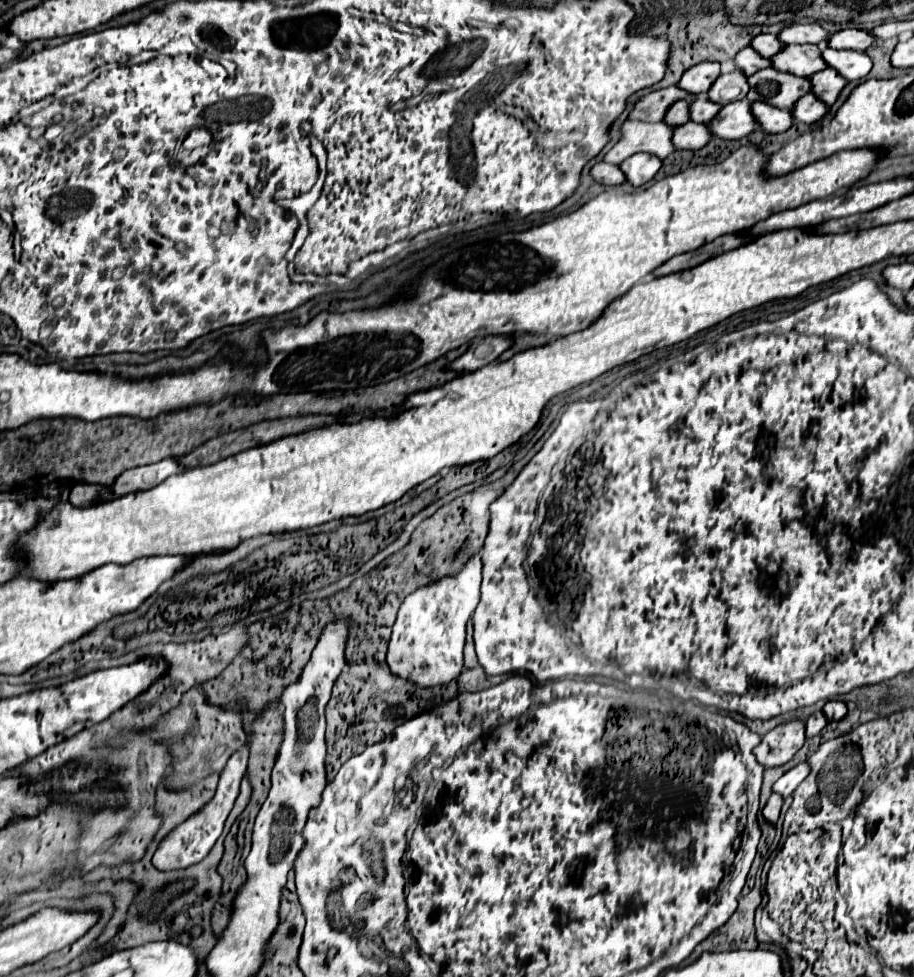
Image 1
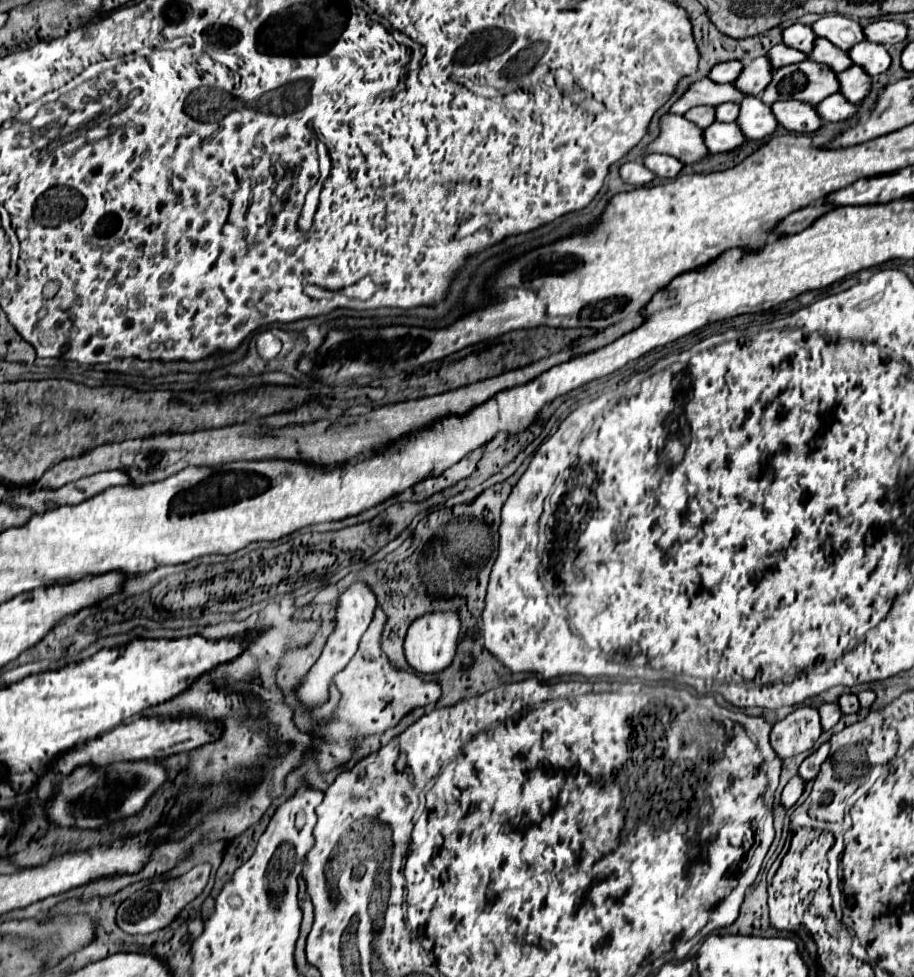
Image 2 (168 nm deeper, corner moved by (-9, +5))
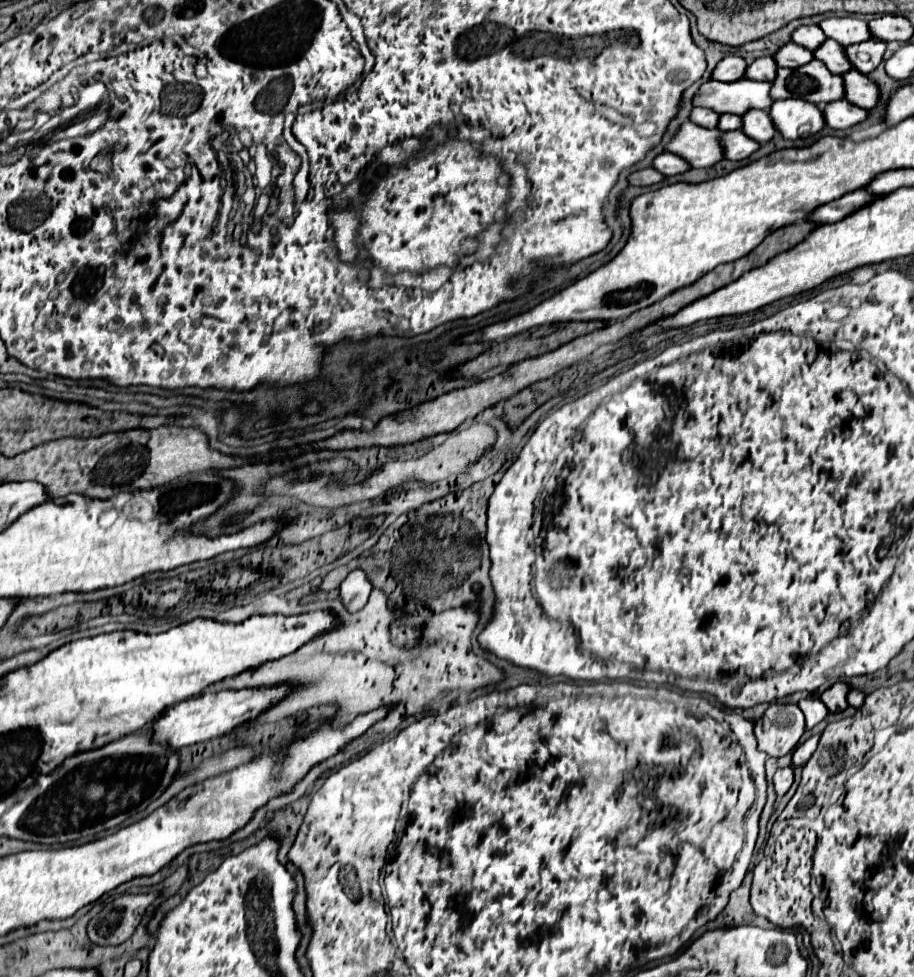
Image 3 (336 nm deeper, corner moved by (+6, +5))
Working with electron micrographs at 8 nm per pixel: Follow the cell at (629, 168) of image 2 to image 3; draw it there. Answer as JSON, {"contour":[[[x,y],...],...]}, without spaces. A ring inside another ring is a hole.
{"contour":[[[648,167],[648,169],[642,169],[642,171],[636,171],[630,175],[630,185],[640,185],[640,187],[650,187],[650,185],[656,185],[664,179],[664,175],[660,171],[656,171],[654,167]]]}

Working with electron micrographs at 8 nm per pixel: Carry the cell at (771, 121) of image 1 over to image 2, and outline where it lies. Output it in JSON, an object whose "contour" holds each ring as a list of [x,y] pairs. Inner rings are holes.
{"contour":[[[775,101],[771,105],[775,119],[791,133],[813,133],[819,129],[819,113],[815,111],[813,105],[809,103],[799,103],[799,101]]]}

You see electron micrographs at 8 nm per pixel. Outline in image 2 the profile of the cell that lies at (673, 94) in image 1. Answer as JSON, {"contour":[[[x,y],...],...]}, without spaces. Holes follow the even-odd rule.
{"contour":[[[701,79],[701,81],[695,81],[689,85],[689,89],[671,105],[671,113],[677,113],[677,115],[683,115],[685,111],[689,111],[691,107],[695,105],[711,105],[711,107],[717,107],[719,103],[725,103],[725,101],[735,101],[735,103],[741,103],[745,95],[739,93],[733,83],[725,83],[725,85],[719,85],[719,83],[713,83],[711,79]]]}

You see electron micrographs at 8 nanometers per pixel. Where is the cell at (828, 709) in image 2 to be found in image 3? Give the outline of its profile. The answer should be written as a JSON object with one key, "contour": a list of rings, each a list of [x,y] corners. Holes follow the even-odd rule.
{"contour":[[[818,697],[802,699],[802,701],[798,703],[798,707],[800,707],[802,713],[806,715],[806,729],[812,729],[814,725],[818,725],[818,723],[828,715],[826,705],[824,705]]]}

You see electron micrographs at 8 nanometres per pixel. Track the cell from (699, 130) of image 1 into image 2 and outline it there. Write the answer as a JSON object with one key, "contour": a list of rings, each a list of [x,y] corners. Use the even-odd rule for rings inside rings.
{"contour":[[[711,123],[705,131],[703,131],[703,139],[705,145],[711,153],[719,153],[719,151],[731,151],[735,147],[739,147],[745,137],[739,129],[737,123]]]}

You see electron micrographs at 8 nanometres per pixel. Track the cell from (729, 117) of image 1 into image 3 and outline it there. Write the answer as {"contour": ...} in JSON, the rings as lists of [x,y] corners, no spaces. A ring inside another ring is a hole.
{"contour":[[[748,111],[748,115],[744,115],[742,119],[744,119],[742,131],[750,139],[756,139],[758,143],[766,143],[776,135],[776,127],[766,111]]]}

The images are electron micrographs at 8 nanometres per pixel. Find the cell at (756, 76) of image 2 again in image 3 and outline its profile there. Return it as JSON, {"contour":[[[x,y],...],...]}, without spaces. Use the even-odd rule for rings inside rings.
{"contour":[[[764,57],[764,59],[756,59],[754,63],[748,65],[746,77],[748,79],[756,79],[756,81],[774,81],[776,79],[776,61],[772,57]]]}

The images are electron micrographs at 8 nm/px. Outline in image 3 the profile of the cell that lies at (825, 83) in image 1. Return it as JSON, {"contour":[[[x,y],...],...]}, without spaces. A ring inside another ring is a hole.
{"contour":[[[858,69],[848,71],[844,77],[846,87],[846,99],[854,105],[860,105],[862,109],[874,109],[880,99],[880,87],[874,79],[860,73]]]}

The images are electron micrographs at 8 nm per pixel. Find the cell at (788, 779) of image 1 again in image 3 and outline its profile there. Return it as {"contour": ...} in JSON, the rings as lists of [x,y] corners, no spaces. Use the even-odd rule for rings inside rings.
{"contour":[[[812,735],[812,737],[806,739],[804,743],[800,743],[800,745],[796,747],[796,751],[792,753],[792,767],[800,767],[800,765],[804,765],[804,763],[812,757],[812,753],[816,751],[818,741],[820,741],[820,735]]]}

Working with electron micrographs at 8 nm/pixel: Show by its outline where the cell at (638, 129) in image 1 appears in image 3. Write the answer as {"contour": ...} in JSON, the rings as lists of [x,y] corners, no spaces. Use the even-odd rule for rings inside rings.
{"contour":[[[690,121],[680,127],[676,137],[666,145],[666,151],[688,159],[692,167],[712,167],[726,159],[722,147],[722,131],[704,129]]]}

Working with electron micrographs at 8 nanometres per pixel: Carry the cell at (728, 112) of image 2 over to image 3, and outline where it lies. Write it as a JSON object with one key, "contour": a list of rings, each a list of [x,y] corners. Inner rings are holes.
{"contour":[[[722,115],[720,117],[722,131],[736,131],[740,127],[742,127],[742,117],[738,117],[738,115]]]}

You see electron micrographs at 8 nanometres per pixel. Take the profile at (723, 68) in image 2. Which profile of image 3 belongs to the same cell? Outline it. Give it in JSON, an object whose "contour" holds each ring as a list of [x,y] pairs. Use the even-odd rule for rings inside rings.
{"contour":[[[728,55],[726,59],[722,59],[722,61],[718,63],[718,67],[716,67],[714,73],[712,73],[712,79],[716,79],[716,81],[726,81],[726,83],[738,81],[738,79],[744,77],[746,67],[748,67],[748,63],[746,63],[742,57],[738,57],[738,55]]]}

